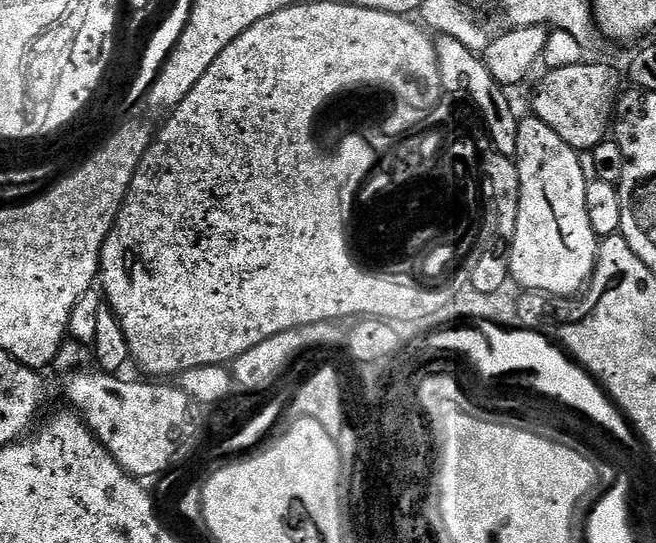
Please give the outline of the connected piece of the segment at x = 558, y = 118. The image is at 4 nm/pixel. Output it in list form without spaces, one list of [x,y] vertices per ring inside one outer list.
[[[583,62],[564,69],[545,71],[536,97],[532,100],[531,111],[562,142],[577,150],[593,150],[609,135],[614,120],[614,109],[621,95],[620,76],[608,64],[589,64]]]

